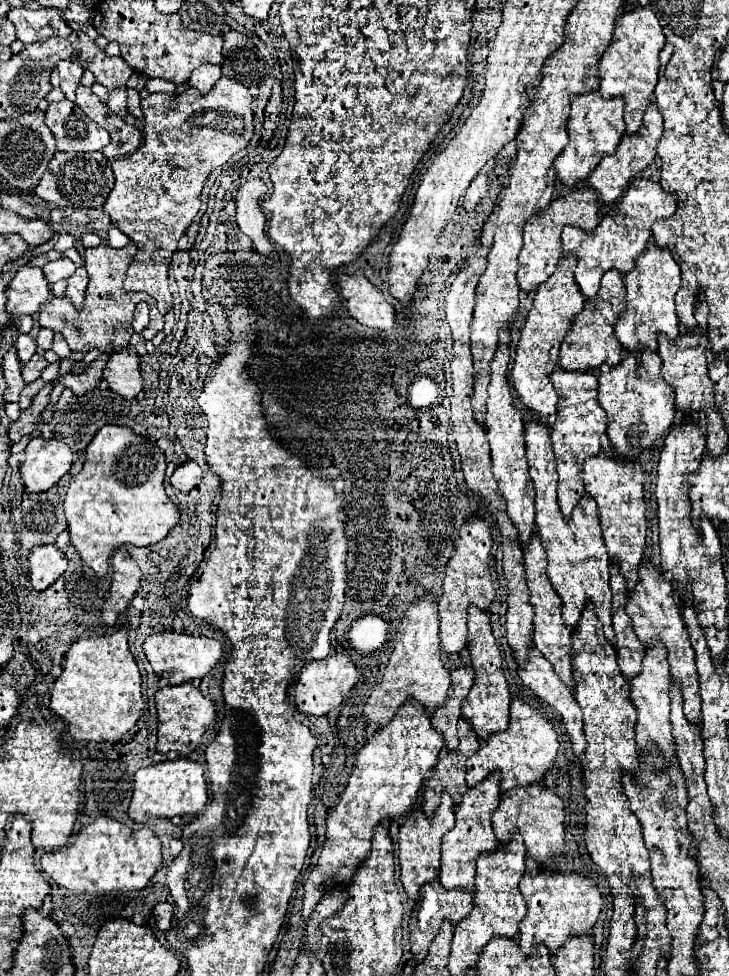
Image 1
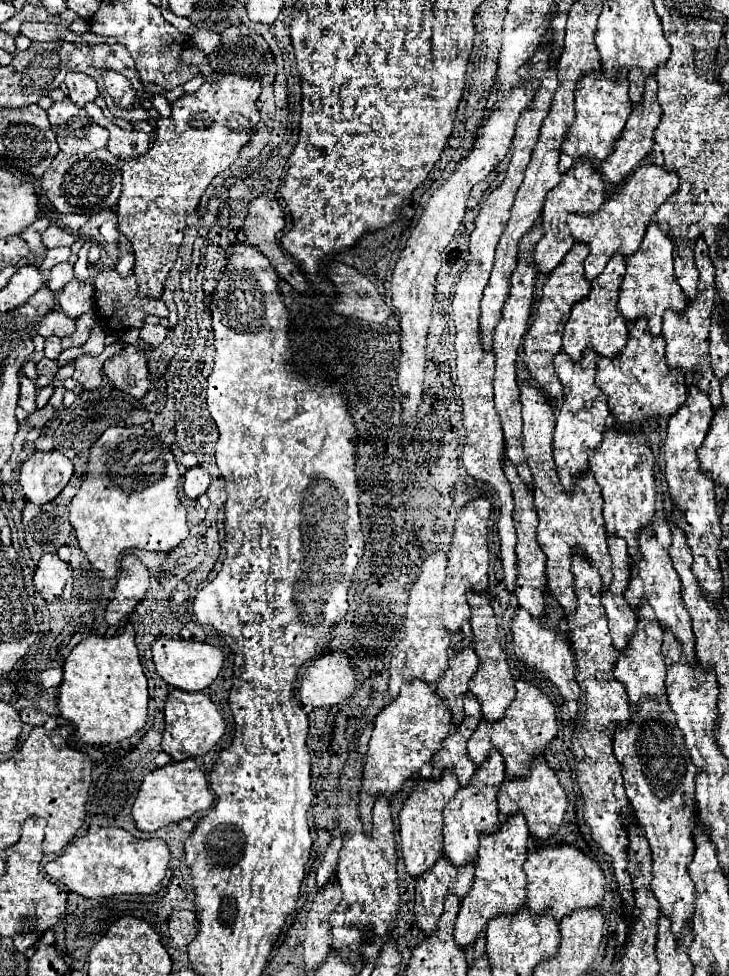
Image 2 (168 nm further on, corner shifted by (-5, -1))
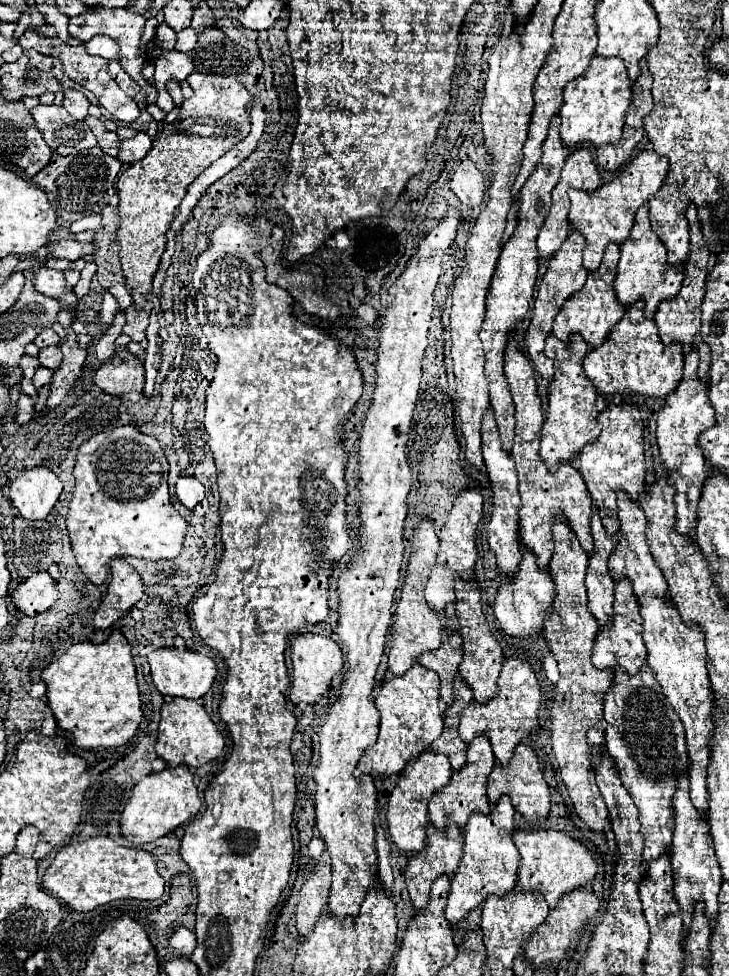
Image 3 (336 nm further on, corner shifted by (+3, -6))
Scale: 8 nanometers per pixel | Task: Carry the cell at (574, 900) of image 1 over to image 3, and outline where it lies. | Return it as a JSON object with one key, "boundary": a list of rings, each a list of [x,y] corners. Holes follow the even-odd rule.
{"boundary":[[[553,829],[515,831],[513,841],[521,855],[519,871],[517,871],[517,889],[525,893],[539,891],[551,909],[557,907],[559,899],[565,893],[571,893],[573,889],[581,889],[581,887],[589,887],[595,879],[597,863],[593,861],[589,849],[561,831],[553,831]]]}

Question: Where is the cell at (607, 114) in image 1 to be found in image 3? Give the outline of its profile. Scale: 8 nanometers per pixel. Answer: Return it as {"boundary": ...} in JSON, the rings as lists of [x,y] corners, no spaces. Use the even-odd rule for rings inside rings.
{"boundary":[[[595,55],[595,59],[591,61],[589,69],[569,81],[565,85],[565,91],[563,91],[563,107],[559,111],[559,117],[561,117],[561,141],[565,147],[583,147],[583,145],[589,145],[591,149],[599,149],[603,145],[615,145],[619,143],[621,139],[621,129],[623,129],[623,121],[625,121],[625,111],[629,107],[629,99],[631,99],[631,81],[627,77],[627,71],[625,71],[625,65],[621,63],[621,59],[617,57],[599,57]]]}

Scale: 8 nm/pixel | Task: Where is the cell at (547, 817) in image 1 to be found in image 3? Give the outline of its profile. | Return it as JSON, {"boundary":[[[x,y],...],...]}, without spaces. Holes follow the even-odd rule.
{"boundary":[[[521,743],[515,749],[515,755],[509,761],[509,765],[505,765],[505,767],[499,767],[499,763],[495,765],[493,773],[489,775],[489,783],[487,783],[487,797],[495,805],[501,799],[501,795],[511,797],[515,811],[519,811],[525,821],[535,825],[535,823],[543,823],[547,819],[549,809],[551,809],[551,793],[549,793],[549,785],[543,779],[543,773],[539,769],[539,761],[537,761],[531,747],[525,747]]]}

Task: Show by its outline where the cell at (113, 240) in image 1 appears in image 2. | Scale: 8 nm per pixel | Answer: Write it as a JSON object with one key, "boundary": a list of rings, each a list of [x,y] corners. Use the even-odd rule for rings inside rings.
{"boundary":[[[127,252],[127,254],[123,254],[123,256],[119,258],[119,262],[117,262],[115,270],[117,270],[117,272],[121,272],[123,276],[125,276],[125,274],[131,274],[131,270],[133,270],[133,260],[135,260],[133,252]]]}

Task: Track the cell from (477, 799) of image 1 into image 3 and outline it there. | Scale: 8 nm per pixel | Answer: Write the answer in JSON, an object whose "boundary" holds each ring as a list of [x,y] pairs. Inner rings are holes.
{"boundary":[[[487,737],[473,739],[469,743],[469,749],[467,749],[467,765],[459,773],[453,773],[451,783],[447,783],[431,799],[431,823],[435,825],[435,829],[439,833],[445,833],[449,821],[457,823],[457,827],[463,831],[471,813],[475,813],[475,811],[491,813],[491,805],[489,805],[489,799],[487,799],[487,779],[493,771],[493,765],[495,765],[495,757],[493,757],[489,739]]]}

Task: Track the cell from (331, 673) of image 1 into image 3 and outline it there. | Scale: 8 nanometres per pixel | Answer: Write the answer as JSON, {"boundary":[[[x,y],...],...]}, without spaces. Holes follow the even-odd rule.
{"boundary":[[[297,635],[291,639],[291,661],[293,661],[293,679],[291,679],[291,693],[289,699],[299,705],[299,703],[317,703],[321,701],[329,689],[331,689],[331,681],[335,675],[341,673],[343,669],[343,655],[341,649],[335,641],[331,641],[329,637],[323,635]]]}

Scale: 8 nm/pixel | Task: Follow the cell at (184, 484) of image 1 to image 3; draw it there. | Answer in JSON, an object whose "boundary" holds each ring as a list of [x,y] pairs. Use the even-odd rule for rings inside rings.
{"boundary":[[[179,477],[175,485],[175,495],[187,509],[193,509],[205,499],[205,487],[195,477]]]}

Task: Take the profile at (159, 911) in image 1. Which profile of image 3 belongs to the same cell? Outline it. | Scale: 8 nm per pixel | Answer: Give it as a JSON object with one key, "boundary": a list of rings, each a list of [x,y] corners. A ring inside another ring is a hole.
{"boundary":[[[181,925],[181,927],[177,927],[177,929],[171,933],[169,945],[171,945],[177,953],[181,953],[181,955],[191,955],[193,949],[195,949],[195,933]]]}

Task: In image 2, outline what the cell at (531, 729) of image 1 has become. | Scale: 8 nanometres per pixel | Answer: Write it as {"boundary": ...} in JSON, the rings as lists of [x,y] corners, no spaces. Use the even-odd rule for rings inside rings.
{"boundary":[[[521,678],[515,680],[515,686],[517,686],[517,696],[505,710],[503,718],[497,722],[481,720],[469,738],[469,758],[475,762],[475,766],[485,762],[491,748],[497,748],[505,760],[507,778],[519,778],[529,774],[531,760],[539,756],[557,734],[555,708],[549,702],[549,698],[535,684],[525,682]]]}

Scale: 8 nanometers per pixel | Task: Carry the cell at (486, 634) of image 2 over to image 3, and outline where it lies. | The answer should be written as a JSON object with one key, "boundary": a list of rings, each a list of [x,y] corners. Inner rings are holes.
{"boundary":[[[458,575],[455,576],[455,593],[457,599],[457,617],[461,625],[461,637],[463,637],[463,663],[459,665],[459,673],[463,681],[471,687],[473,691],[473,701],[483,705],[489,699],[493,699],[499,693],[497,687],[497,677],[503,665],[503,653],[497,643],[497,639],[491,633],[491,627],[483,615],[481,607],[481,593],[476,581],[464,581]]]}

